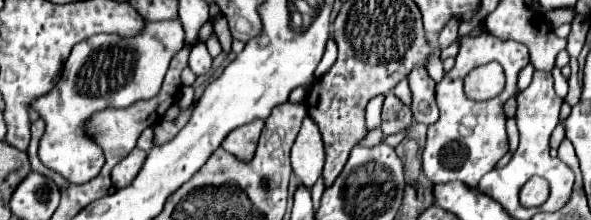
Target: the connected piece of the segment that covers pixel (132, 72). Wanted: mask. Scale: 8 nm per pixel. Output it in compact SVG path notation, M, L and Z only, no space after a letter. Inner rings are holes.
M179 18L159 22L147 20L141 34L133 38L119 34L95 34L93 38L85 38L75 44L57 86L33 104L47 124L39 146L41 162L73 184L83 184L95 178L105 164L105 158L93 138L85 136L83 122L87 122L89 114L97 110L109 106L125 108L133 102L153 98L161 88L171 58L183 48L183 44L185 32Z

